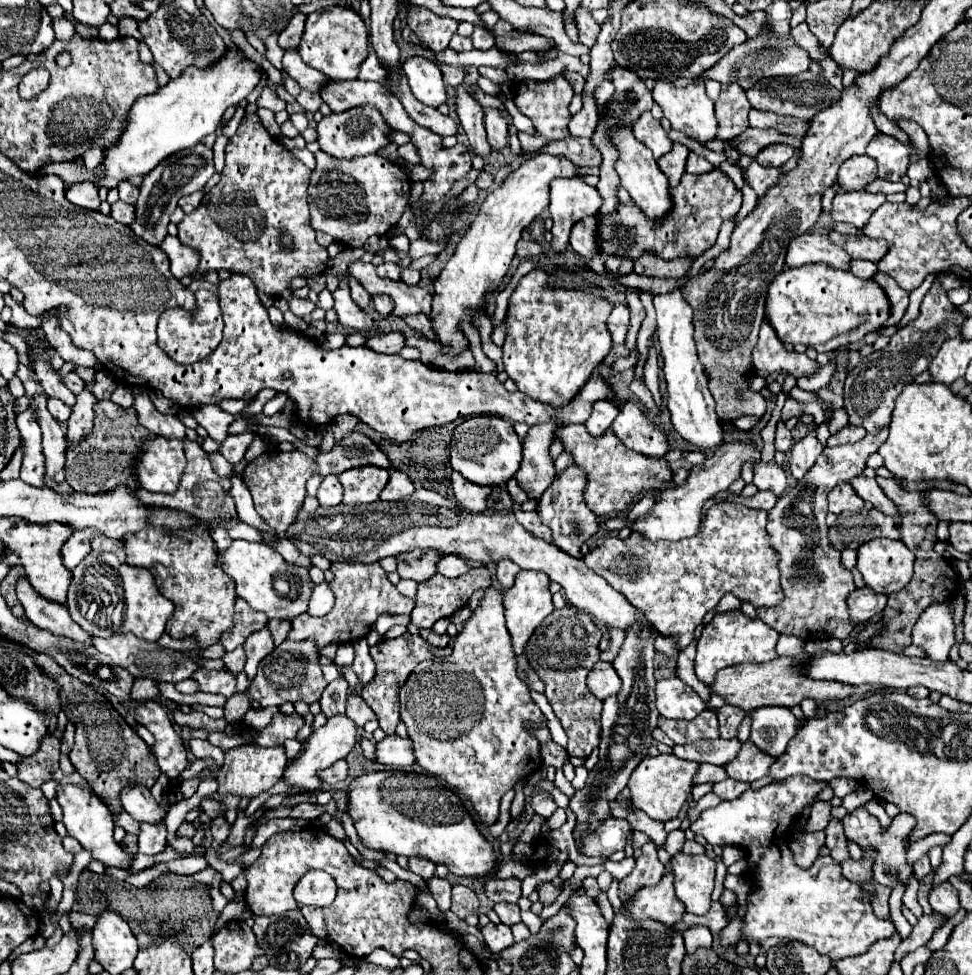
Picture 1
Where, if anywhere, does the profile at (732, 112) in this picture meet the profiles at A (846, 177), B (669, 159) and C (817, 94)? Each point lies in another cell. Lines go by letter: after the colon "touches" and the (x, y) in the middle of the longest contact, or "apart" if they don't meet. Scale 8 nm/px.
A: apart
B: apart
C: touches (748, 100)

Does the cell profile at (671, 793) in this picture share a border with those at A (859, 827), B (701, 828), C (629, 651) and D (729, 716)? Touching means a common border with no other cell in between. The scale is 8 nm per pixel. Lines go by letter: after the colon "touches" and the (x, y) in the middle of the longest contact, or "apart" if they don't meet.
A: apart
B: apart
C: touches (635, 769)
D: apart

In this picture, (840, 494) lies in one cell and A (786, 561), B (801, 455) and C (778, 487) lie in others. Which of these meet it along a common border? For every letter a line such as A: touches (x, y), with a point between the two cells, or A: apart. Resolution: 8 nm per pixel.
A: touches (832, 489)
B: apart
C: apart

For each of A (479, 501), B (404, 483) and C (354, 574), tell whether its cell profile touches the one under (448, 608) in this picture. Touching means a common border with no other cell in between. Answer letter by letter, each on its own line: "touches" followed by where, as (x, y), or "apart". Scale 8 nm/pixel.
A: apart
B: apart
C: touches (413, 607)

